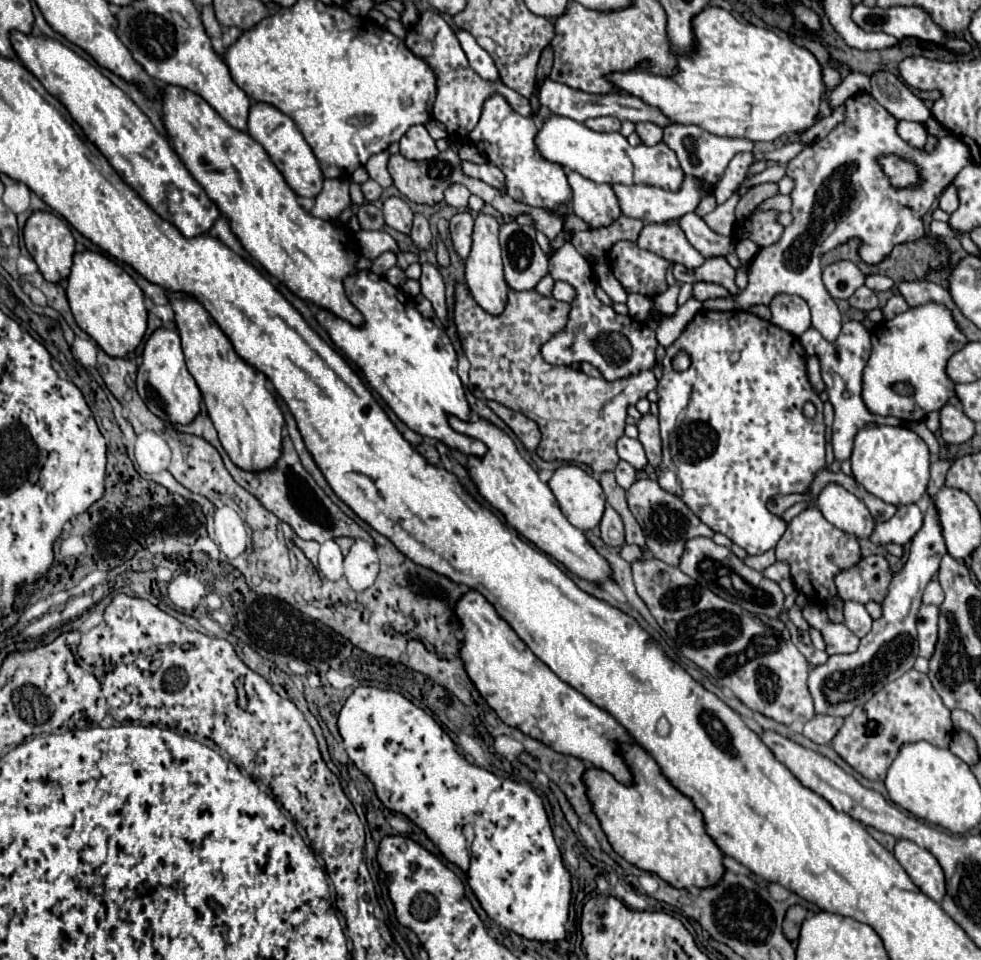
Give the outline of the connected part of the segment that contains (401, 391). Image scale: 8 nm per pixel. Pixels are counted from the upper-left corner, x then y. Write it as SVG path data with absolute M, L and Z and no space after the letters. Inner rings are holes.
M360 270L344 280L350 302L362 312L364 324L360 328L320 310L318 322L326 328L332 342L364 372L368 384L392 408L392 412L420 436L444 442L446 446L474 458L486 454L480 440L452 430L448 418L456 416L464 422L470 420L470 406L462 382L456 374L456 350L442 328L424 318L404 292L386 282L370 270Z

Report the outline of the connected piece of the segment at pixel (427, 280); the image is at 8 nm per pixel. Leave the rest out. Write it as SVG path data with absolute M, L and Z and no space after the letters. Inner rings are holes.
M422 266L422 294L432 302L436 318L440 324L446 328L448 326L448 308L446 308L446 292L444 292L444 282L436 266Z

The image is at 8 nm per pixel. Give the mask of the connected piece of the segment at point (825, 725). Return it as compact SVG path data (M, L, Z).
M818 714L810 722L806 722L802 734L816 744L830 744L830 740L836 736L840 726L842 726L842 718Z

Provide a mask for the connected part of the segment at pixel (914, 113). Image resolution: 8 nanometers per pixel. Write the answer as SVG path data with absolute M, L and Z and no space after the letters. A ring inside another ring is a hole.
M874 72L872 74L872 92L878 104L882 104L894 118L912 120L924 124L930 118L930 110L926 104L912 94L912 90L902 84L890 72Z

